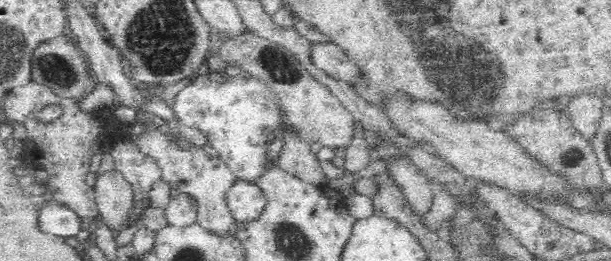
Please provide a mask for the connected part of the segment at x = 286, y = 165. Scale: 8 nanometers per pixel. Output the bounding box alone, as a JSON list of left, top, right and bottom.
[276,125,331,186]

